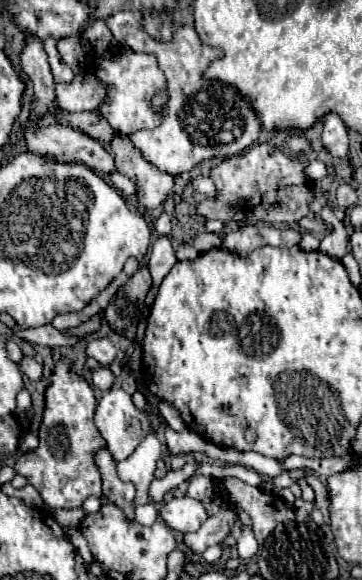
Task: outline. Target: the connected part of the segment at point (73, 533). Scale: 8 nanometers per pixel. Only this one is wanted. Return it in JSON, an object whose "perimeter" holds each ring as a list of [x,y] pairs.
{"perimeter":[[[65,527],[65,535],[67,535],[69,541],[77,547],[77,551],[81,553],[81,557],[83,557],[87,563],[91,563],[91,553],[89,553],[89,547],[87,547],[81,531],[79,531],[77,527]]]}

